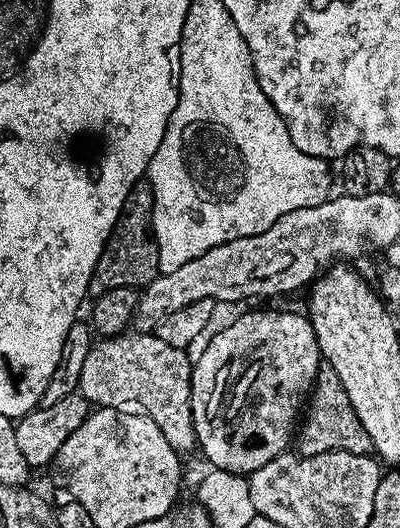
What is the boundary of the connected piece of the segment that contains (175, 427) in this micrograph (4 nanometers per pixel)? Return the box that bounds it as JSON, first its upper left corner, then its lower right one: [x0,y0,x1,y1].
[78,330,197,454]

